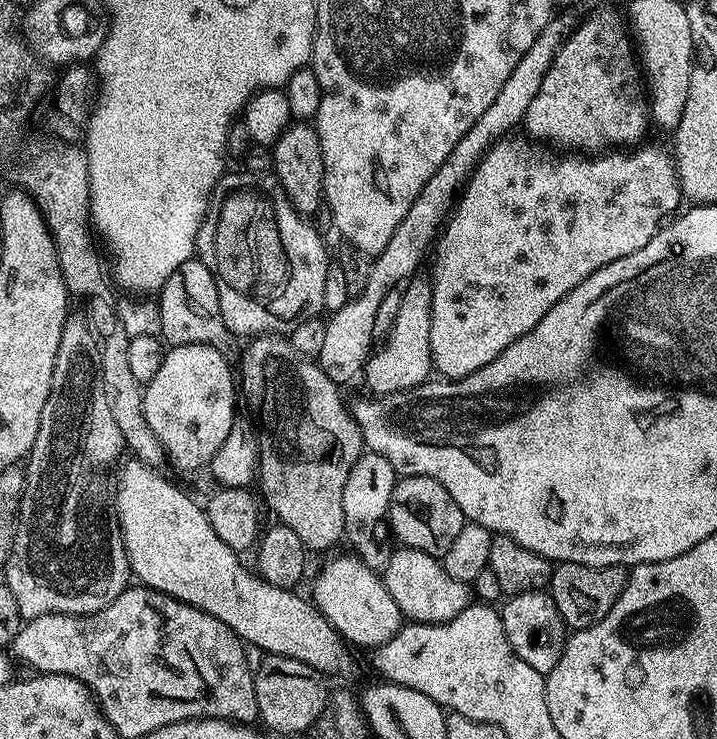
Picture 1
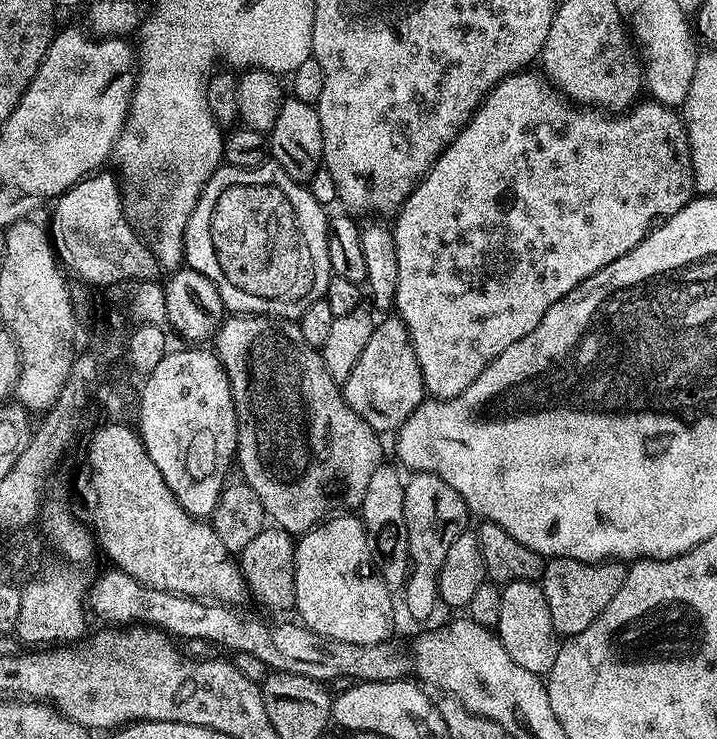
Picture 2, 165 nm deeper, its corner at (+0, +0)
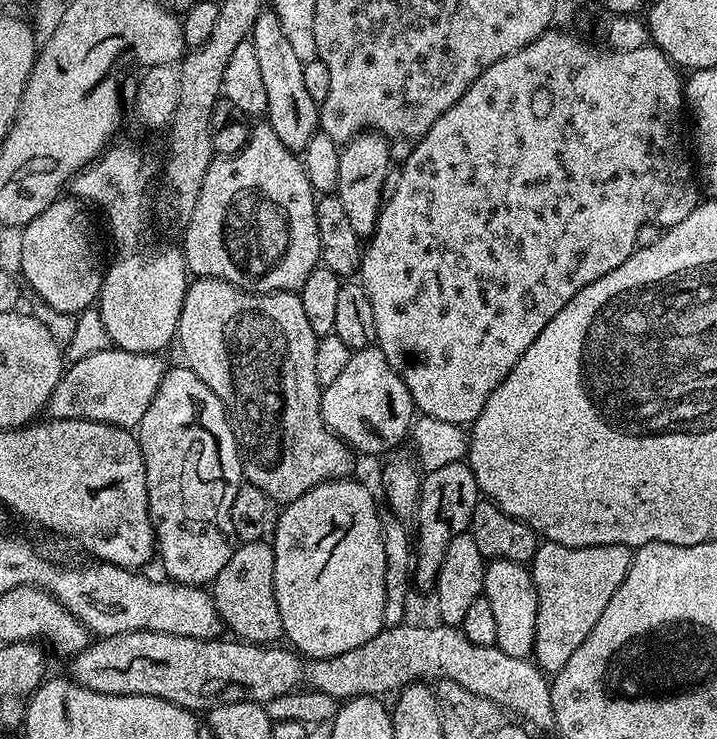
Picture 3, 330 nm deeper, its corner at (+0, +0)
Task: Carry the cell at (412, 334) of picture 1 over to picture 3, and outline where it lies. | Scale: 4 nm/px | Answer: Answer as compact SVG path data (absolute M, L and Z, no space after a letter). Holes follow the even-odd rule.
M379 346L355 349L350 362L346 362L346 366L342 366L338 378L334 378L334 382L323 385L320 393L320 413L326 426L357 453L365 452L368 456L388 452L391 448L398 447L403 440L405 443L409 439L410 429L417 412L417 406L412 400L406 382L402 382L402 378L390 366L386 354Z

